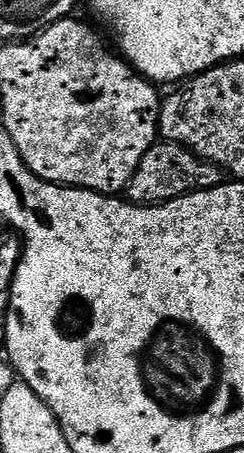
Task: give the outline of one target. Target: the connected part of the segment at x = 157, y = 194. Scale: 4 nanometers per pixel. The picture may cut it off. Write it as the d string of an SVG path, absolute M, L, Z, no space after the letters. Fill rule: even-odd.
M161 140L150 148L147 156L143 156L127 187L127 198L130 202L156 206L170 202L173 198L182 198L184 194L193 194L196 190L210 190L220 186L222 181L223 171L220 166L208 162L185 146Z

